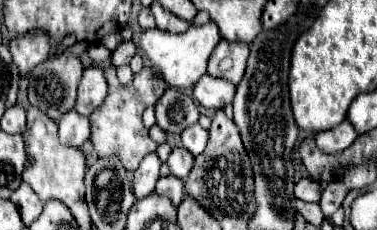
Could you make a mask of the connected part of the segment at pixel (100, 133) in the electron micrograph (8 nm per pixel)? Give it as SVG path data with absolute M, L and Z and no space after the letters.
M113 66L105 68L105 76L109 82L109 94L107 94L105 102L95 110L95 114L89 116L89 120L91 120L91 142L93 142L93 148L99 154L99 158L119 154L125 170L135 172L139 162L143 160L143 156L157 150L157 142L151 140L149 130L143 126L141 114L147 106L153 106L157 102L157 98L165 92L167 82L157 72L153 72L151 68L143 68L139 74L133 76L131 84L127 84L127 86L119 82Z

